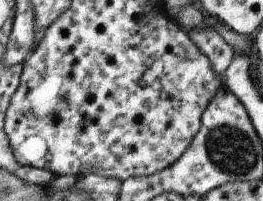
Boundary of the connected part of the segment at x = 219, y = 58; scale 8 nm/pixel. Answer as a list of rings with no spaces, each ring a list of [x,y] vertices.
[[[212,24],[204,30],[188,29],[186,31],[189,33],[190,40],[199,47],[200,52],[208,57],[214,72],[223,75],[236,55],[235,49],[224,41],[213,29]]]

